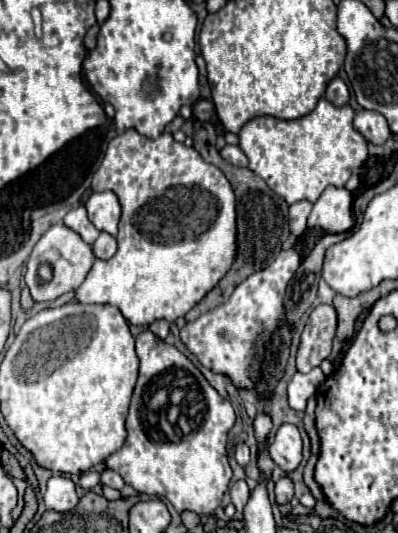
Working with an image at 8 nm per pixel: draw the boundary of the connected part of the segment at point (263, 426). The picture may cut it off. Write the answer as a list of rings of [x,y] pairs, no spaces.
[[[258,414],[256,420],[254,420],[254,432],[256,432],[256,440],[258,440],[258,446],[260,446],[260,448],[266,448],[266,446],[264,446],[264,440],[266,440],[266,436],[268,436],[270,428],[272,428],[270,418],[268,418],[266,414]]]

